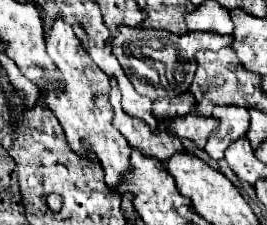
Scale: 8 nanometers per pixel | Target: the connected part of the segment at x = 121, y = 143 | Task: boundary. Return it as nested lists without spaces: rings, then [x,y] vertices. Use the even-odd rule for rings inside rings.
[[[63,20],[53,22],[53,28],[47,36],[47,54],[53,58],[53,62],[57,64],[63,76],[63,84],[59,84],[61,90],[57,90],[57,94],[53,92],[53,96],[47,98],[47,102],[53,114],[57,116],[57,120],[61,122],[61,128],[65,132],[69,146],[73,148],[73,152],[79,152],[83,158],[87,158],[87,152],[93,152],[105,170],[107,186],[117,188],[127,176],[127,168],[131,168],[129,164],[131,146],[127,144],[127,140],[123,140],[123,136],[119,136],[119,130],[115,130],[111,124],[113,112],[107,100],[109,78],[87,56],[87,50],[79,46],[77,36],[73,34],[73,28]],[[95,92],[99,96],[97,102],[93,100]]]

